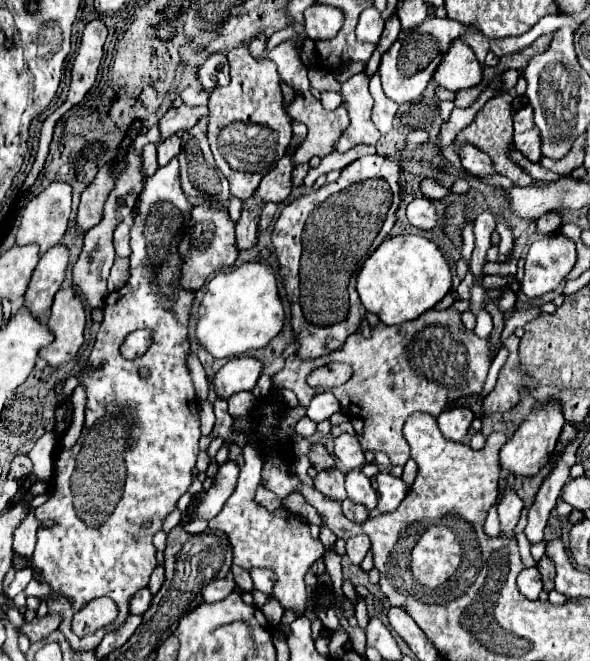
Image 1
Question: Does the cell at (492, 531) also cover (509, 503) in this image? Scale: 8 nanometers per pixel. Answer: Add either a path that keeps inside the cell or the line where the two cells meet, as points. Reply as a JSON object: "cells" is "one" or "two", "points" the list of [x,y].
{"cells":"two","points":[[497,504],[498,516],[500,519],[501,535]]}

